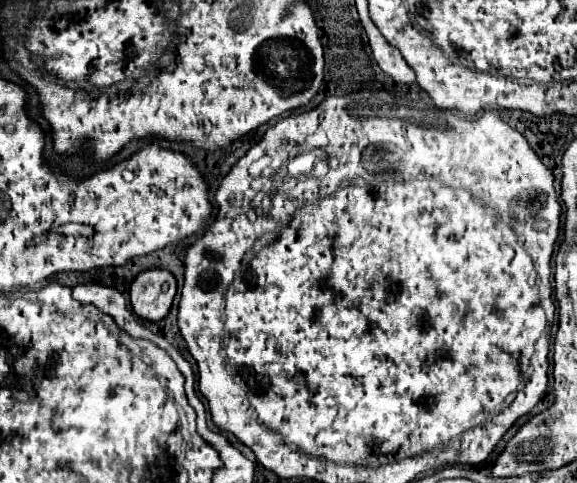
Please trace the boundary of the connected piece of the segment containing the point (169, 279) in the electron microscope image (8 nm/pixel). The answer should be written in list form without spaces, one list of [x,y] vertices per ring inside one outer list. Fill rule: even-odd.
[[[167,269],[141,271],[129,287],[133,311],[149,321],[161,321],[169,313],[175,293],[177,281]]]

